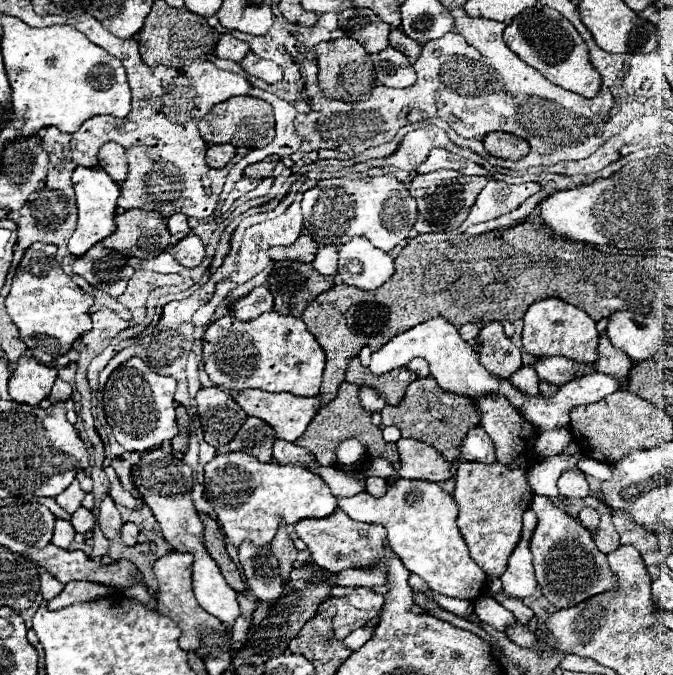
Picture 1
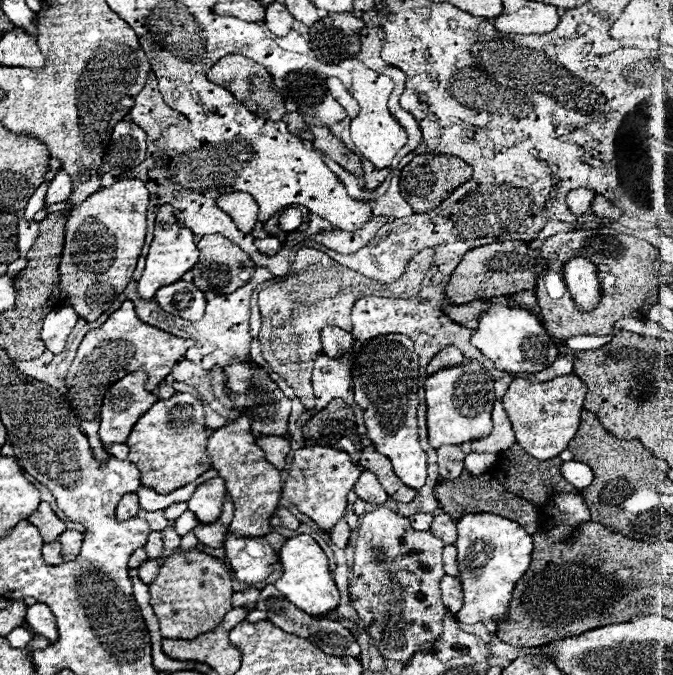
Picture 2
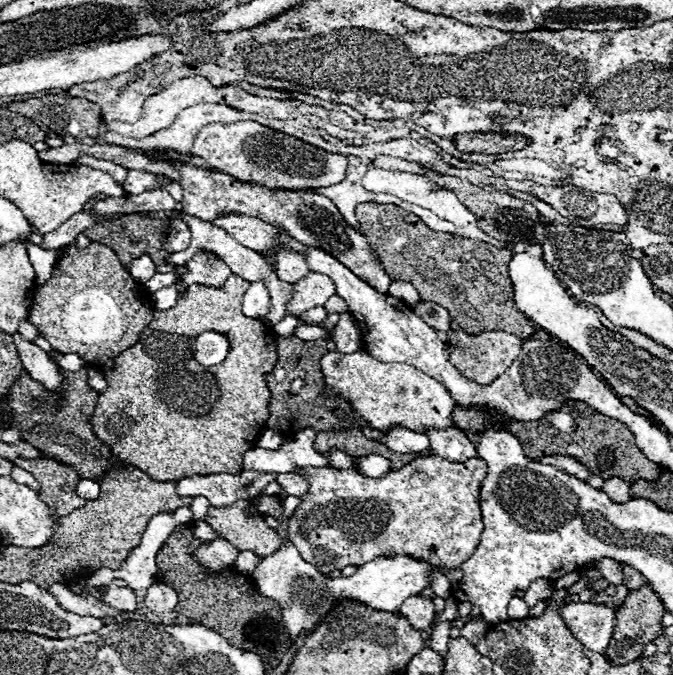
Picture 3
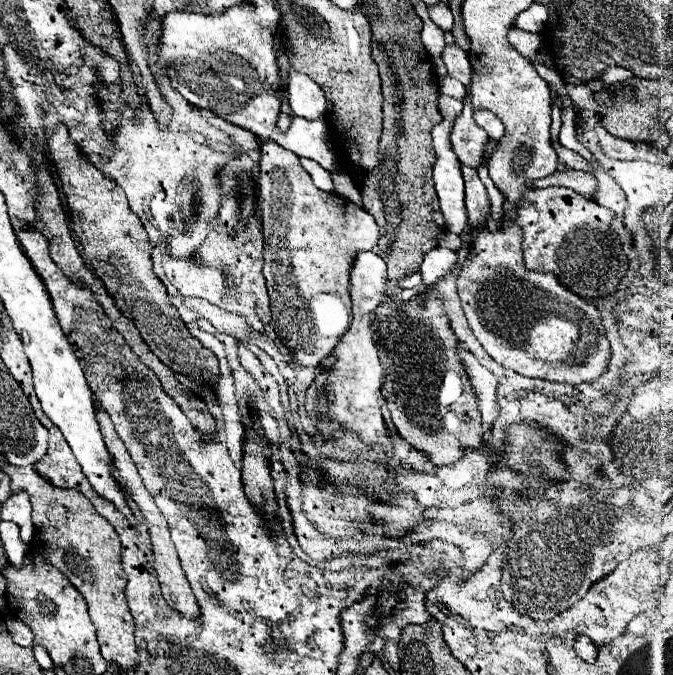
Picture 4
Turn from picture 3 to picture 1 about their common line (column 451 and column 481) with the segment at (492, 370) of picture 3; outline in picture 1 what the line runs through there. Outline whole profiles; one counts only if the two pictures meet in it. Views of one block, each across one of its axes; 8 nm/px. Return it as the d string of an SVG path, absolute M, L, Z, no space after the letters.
M500 322L486 324L476 336L474 348L480 352L480 362L496 376L508 378L522 364L520 350L506 338Z

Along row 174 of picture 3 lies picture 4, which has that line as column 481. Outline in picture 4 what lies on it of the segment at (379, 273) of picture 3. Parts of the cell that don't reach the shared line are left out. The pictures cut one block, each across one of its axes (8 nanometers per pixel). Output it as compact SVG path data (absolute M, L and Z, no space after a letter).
M462 166L464 182L466 182L466 210L468 210L468 224L472 230L480 230L486 226L486 220L490 216L490 198L486 192L486 186L478 178L478 172L474 168Z

